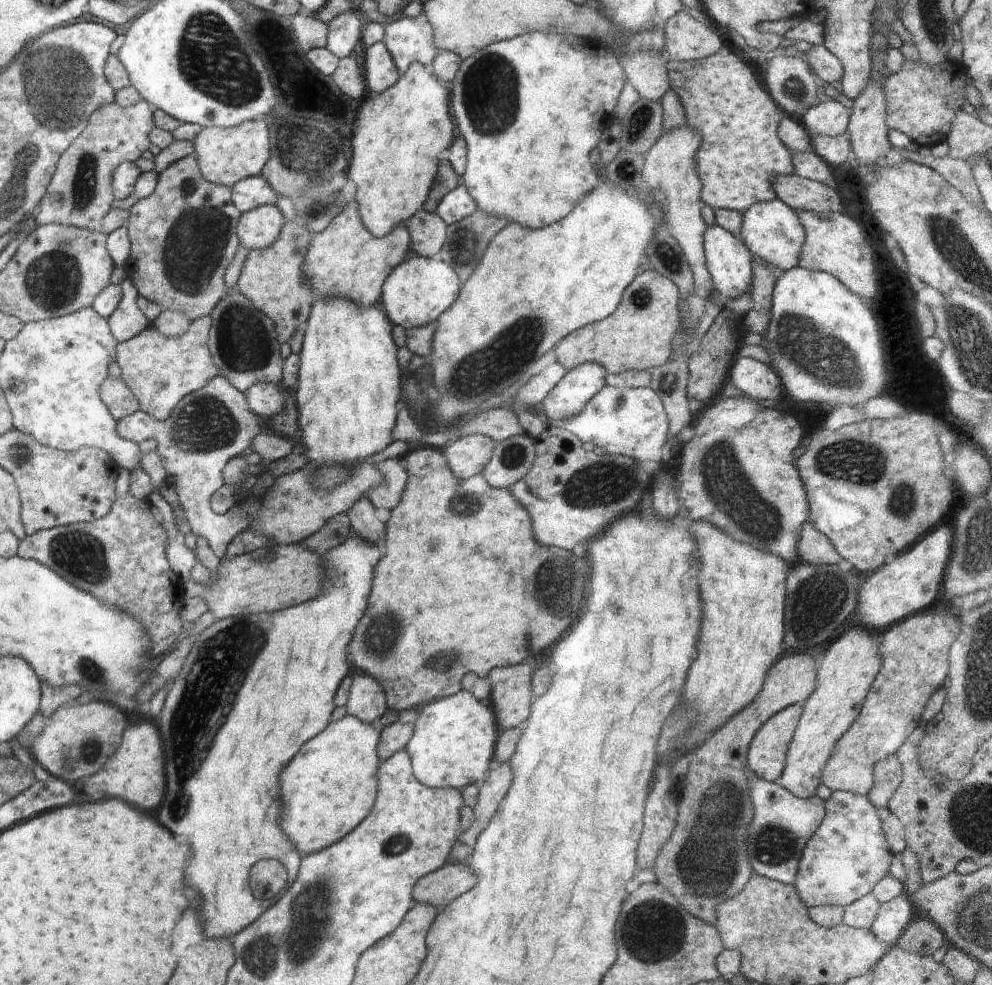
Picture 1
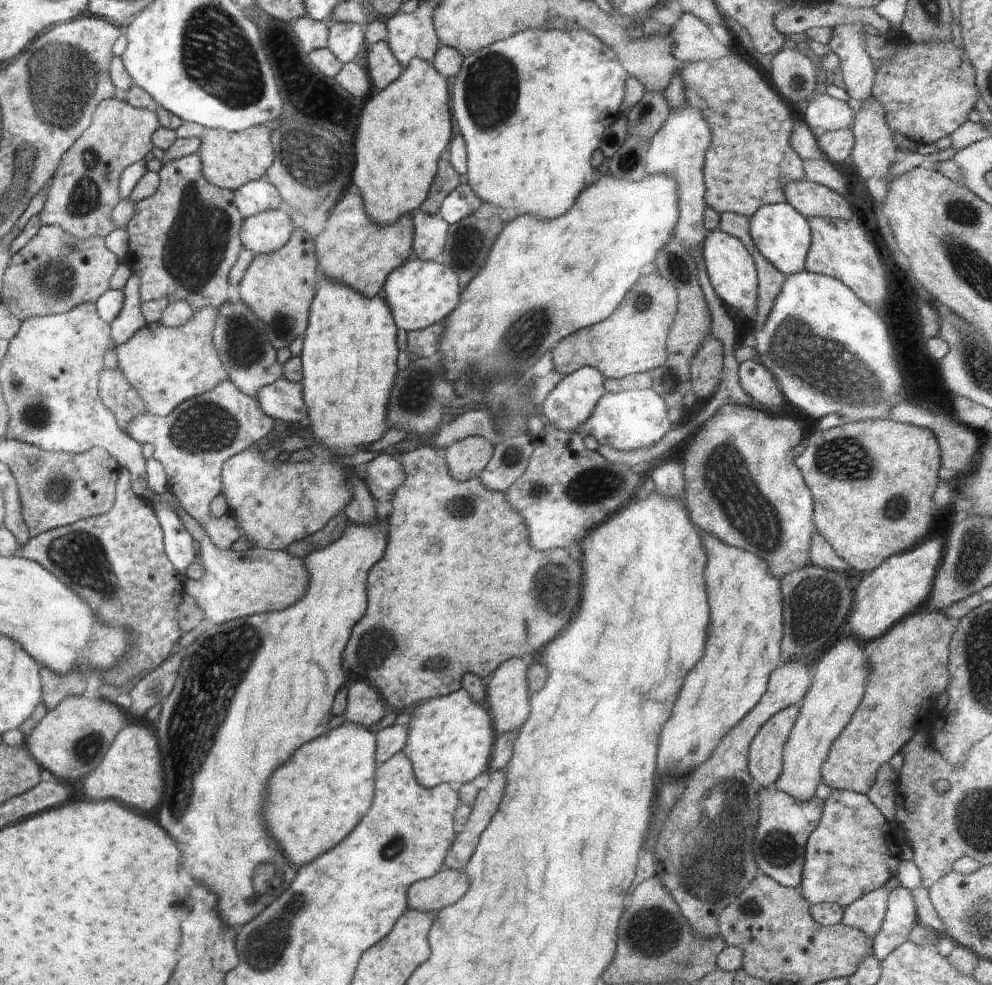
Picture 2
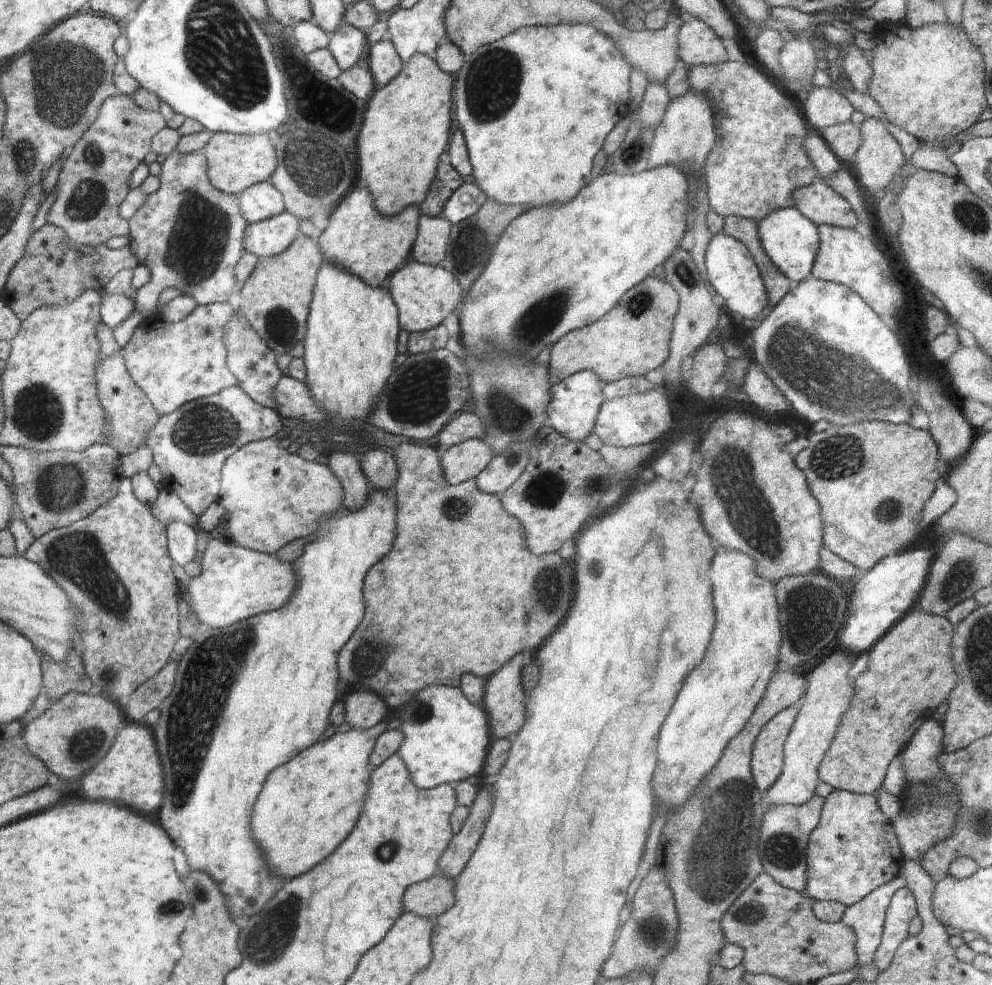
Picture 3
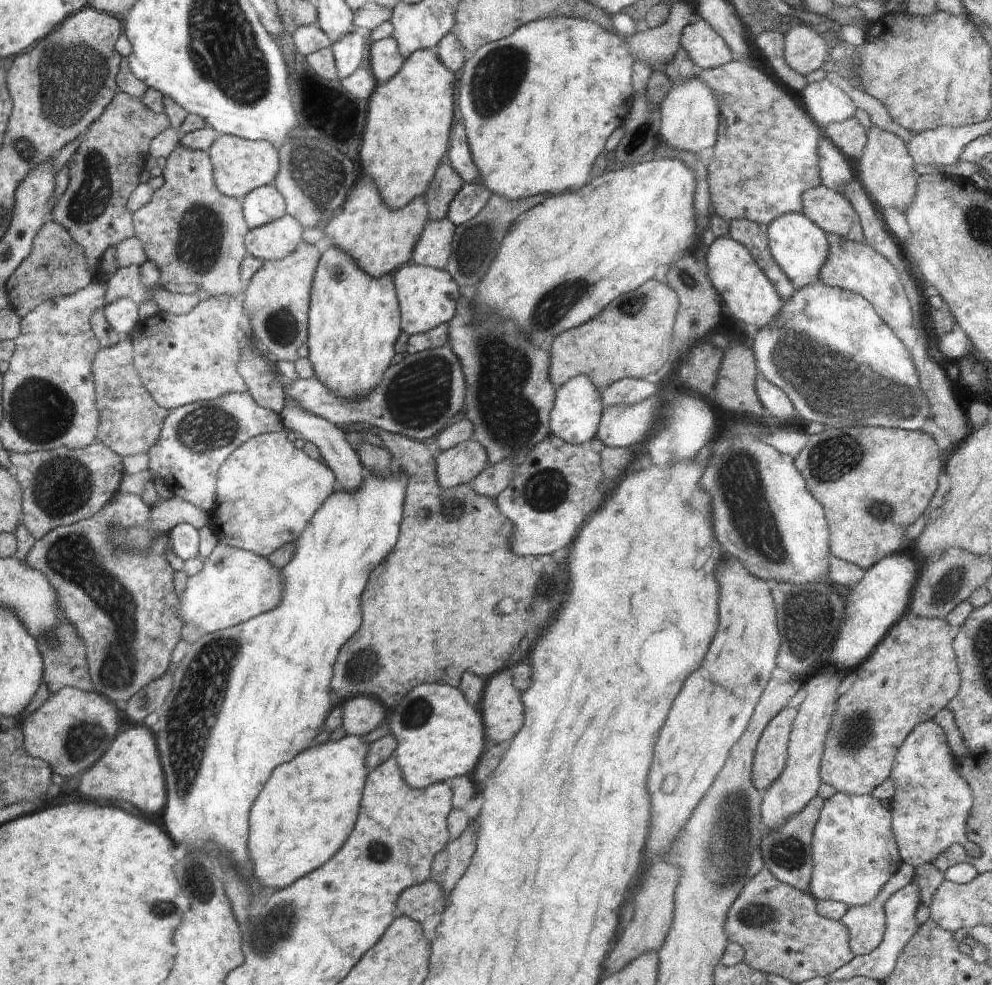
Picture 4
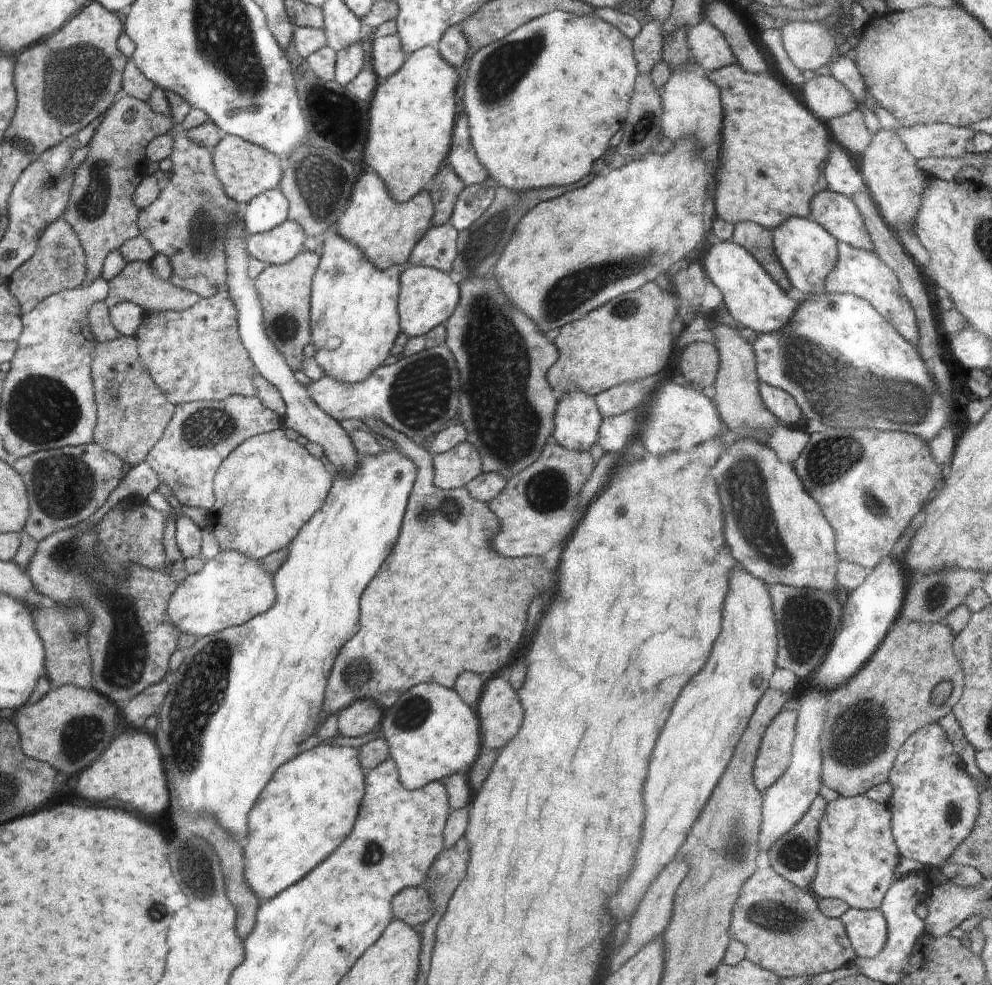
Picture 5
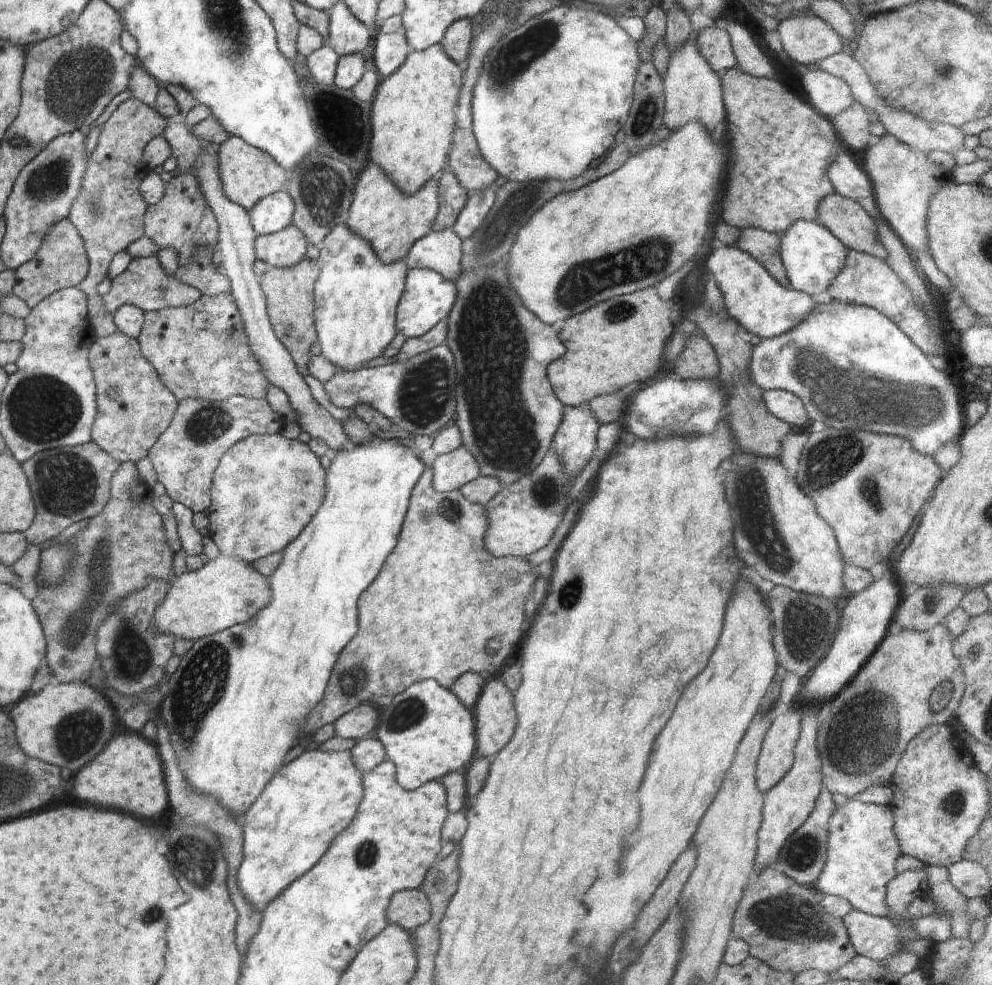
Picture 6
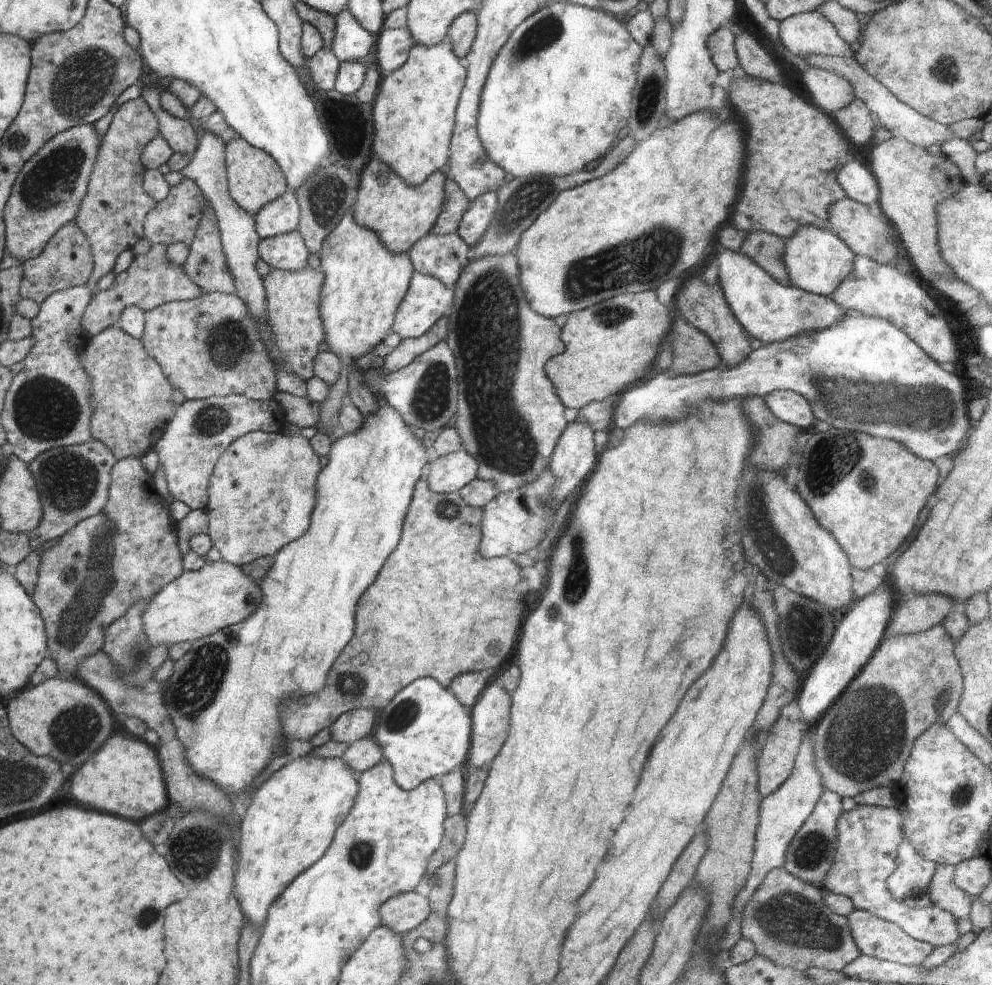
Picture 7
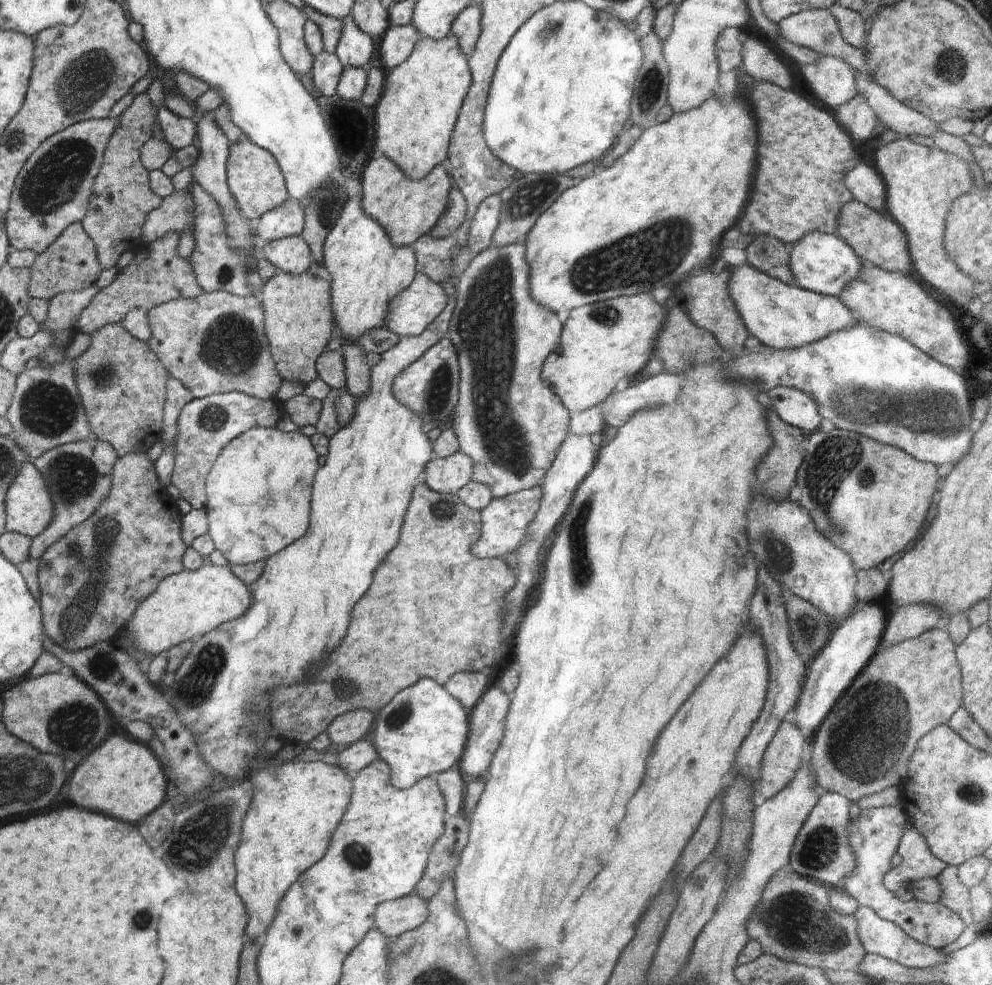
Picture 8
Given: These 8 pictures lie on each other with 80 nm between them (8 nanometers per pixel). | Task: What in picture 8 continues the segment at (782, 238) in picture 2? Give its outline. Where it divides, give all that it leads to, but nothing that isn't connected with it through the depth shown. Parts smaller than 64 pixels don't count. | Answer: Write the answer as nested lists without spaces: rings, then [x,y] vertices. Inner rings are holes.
[[[808,231],[792,245],[789,265],[796,285],[823,295],[839,297],[861,274],[862,262],[854,249],[834,233]]]

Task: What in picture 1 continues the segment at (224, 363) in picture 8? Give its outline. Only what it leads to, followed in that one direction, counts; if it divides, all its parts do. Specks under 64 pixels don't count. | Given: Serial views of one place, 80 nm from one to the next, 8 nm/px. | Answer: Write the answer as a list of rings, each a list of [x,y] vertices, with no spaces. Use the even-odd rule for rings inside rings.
[[[208,315],[193,320],[189,330],[177,338],[164,336],[152,325],[130,340],[120,342],[115,361],[121,368],[121,379],[137,397],[142,412],[156,420],[166,420],[186,395],[201,389],[219,374],[220,369],[209,351],[211,326],[212,320]]]

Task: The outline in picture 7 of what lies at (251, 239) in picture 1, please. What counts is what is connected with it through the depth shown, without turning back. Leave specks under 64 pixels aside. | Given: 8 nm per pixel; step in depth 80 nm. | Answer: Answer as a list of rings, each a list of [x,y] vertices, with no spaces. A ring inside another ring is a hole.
[[[294,229],[286,234],[261,239],[259,258],[272,269],[302,270],[307,265],[309,249],[301,232]]]

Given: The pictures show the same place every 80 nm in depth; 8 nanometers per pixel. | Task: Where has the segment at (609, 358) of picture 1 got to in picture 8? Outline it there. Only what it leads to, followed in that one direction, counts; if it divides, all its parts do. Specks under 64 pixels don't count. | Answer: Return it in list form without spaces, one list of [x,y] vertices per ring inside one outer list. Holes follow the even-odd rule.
[[[650,294],[618,296],[614,300],[604,300],[602,304],[596,302],[572,310],[561,330],[561,350],[548,355],[541,370],[542,380],[550,385],[570,414],[581,413],[594,405],[601,406],[614,392],[621,378],[629,376],[634,379],[641,376],[647,362],[654,356],[657,337],[664,327],[666,317],[666,307],[652,300]]]

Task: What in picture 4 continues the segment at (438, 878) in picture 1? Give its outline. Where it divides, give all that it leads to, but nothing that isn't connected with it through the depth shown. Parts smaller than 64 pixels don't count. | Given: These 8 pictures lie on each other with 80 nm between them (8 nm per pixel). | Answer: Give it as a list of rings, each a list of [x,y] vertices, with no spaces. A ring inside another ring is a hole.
[[[430,879],[402,891],[397,900],[396,911],[397,914],[406,915],[420,923],[428,916],[445,910],[447,904],[448,894],[436,881]]]

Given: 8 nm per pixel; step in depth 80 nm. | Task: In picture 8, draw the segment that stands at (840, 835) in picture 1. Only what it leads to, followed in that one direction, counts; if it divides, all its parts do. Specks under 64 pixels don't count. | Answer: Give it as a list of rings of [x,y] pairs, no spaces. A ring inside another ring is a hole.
[[[903,803],[892,807],[867,808],[849,820],[847,836],[856,862],[853,871],[839,884],[838,889],[846,891],[860,906],[870,907],[883,919],[897,924],[910,938],[939,950],[948,944],[948,932],[962,930],[962,922],[956,918],[956,913],[939,902],[925,903],[915,898],[908,902],[902,901],[883,883],[884,875],[892,868],[890,860],[897,852],[908,821],[907,809]]]

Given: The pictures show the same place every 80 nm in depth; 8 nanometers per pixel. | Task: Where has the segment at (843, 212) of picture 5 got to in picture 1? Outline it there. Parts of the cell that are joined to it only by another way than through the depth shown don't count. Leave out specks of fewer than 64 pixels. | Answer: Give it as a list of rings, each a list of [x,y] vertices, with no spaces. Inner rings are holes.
[[[776,175],[773,180],[775,196],[796,213],[812,211],[843,212],[838,193],[827,184],[798,175]]]

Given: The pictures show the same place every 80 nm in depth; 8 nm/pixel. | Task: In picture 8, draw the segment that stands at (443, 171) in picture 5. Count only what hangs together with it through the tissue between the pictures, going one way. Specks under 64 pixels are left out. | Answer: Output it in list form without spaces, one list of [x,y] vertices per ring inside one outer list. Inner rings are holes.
[[[454,184],[450,190],[448,208],[436,226],[429,232],[433,237],[444,238],[448,235],[456,235],[457,230],[467,218],[467,202],[463,192]]]

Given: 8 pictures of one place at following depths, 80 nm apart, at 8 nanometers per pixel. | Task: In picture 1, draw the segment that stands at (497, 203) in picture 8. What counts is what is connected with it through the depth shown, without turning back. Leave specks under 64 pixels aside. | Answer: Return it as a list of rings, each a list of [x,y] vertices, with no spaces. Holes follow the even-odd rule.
[[[460,184],[441,198],[434,212],[449,225],[470,218],[476,209],[475,200],[468,194],[466,187]]]

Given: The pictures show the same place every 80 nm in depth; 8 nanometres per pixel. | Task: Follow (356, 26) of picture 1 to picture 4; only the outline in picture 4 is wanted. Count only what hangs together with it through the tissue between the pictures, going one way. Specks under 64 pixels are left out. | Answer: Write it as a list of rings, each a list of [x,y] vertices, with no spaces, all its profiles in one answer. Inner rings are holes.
[[[356,27],[350,29],[345,35],[342,35],[336,42],[331,43],[335,63],[337,66],[338,80],[347,77],[355,71],[362,58],[364,58],[365,38],[360,35]]]

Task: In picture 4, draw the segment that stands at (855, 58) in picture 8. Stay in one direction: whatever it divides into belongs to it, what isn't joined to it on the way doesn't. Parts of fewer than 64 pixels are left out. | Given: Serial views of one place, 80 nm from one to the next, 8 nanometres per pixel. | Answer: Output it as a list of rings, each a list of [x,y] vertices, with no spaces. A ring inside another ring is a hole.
[[[801,24],[782,34],[785,44],[784,60],[802,78],[818,70],[822,62],[828,59],[832,42],[823,29],[814,31],[812,25]]]

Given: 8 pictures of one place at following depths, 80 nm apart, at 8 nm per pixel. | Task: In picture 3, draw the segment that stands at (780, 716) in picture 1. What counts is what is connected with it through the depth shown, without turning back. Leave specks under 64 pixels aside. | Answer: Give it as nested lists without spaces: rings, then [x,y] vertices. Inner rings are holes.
[[[790,706],[771,718],[758,733],[751,754],[754,785],[763,792],[778,780],[783,767],[783,746],[793,727],[797,710]]]

